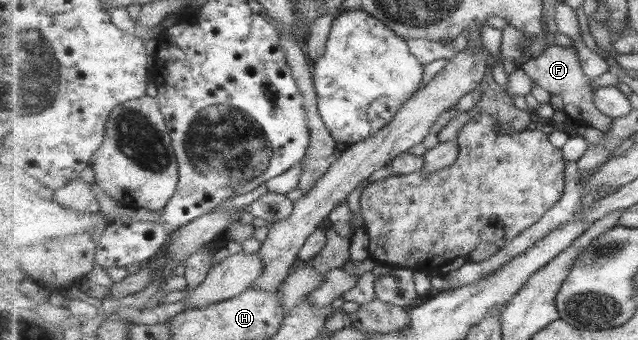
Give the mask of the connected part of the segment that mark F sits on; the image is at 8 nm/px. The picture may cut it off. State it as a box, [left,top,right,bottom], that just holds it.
[522,46,615,133]

